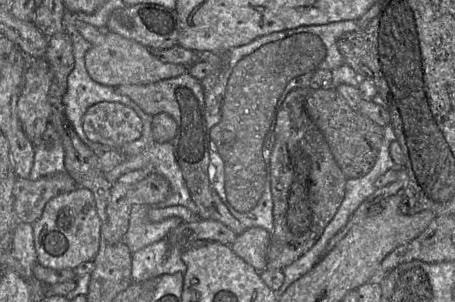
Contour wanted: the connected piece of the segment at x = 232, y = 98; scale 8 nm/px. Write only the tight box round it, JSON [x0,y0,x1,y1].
[204,20,356,231]

